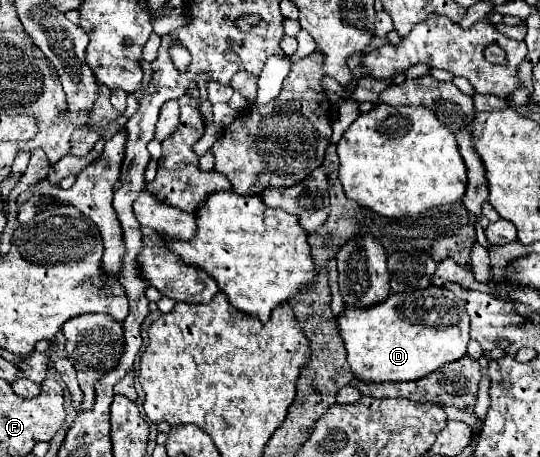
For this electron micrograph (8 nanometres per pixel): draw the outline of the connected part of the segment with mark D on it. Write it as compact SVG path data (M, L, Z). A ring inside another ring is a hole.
M444 287L392 293L380 305L346 309L338 319L338 329L348 351L352 373L366 383L422 379L438 367L462 359L470 341L470 319L464 303Z

